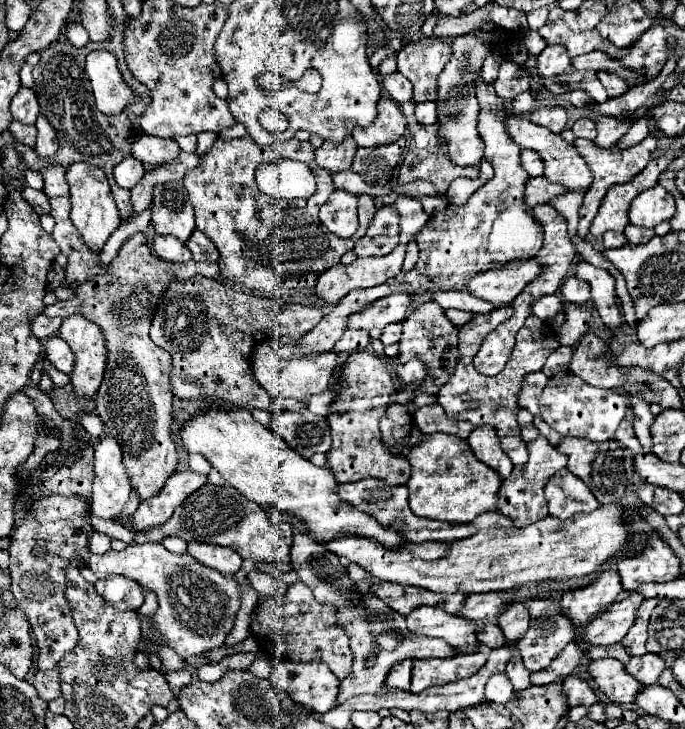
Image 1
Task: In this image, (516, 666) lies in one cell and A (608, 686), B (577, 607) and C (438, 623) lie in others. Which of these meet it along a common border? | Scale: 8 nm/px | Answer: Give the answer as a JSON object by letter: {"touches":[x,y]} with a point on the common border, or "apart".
{"A":"apart","B":"apart","C":"apart"}

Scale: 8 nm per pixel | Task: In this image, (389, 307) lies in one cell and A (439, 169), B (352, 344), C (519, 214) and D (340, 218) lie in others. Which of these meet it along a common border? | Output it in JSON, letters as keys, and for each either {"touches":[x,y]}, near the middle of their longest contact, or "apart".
{"A":"apart","B":{"touches":[358,329]},"C":{"touches":[375,303]},"D":"apart"}

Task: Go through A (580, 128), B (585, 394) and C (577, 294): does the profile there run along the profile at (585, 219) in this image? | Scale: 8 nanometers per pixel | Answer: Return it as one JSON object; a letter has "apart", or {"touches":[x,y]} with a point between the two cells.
{"A":{"touches":[584,139]},"B":"apart","C":"apart"}

